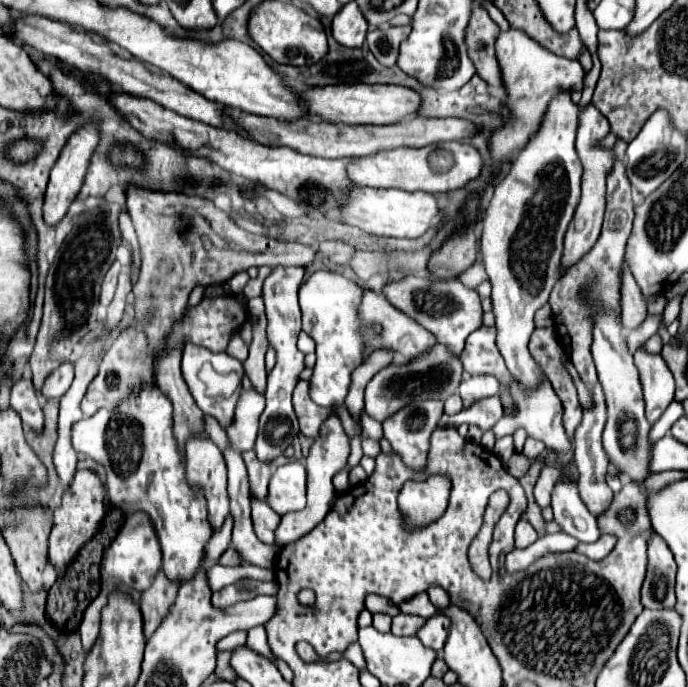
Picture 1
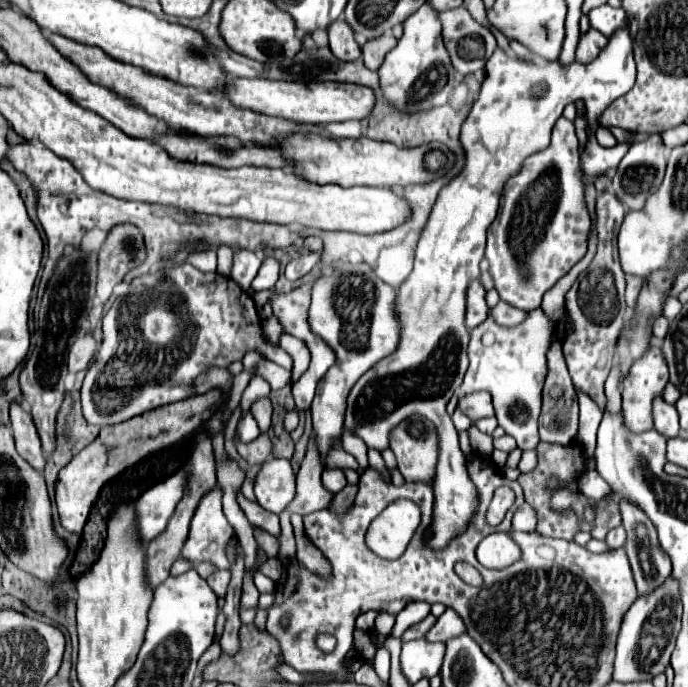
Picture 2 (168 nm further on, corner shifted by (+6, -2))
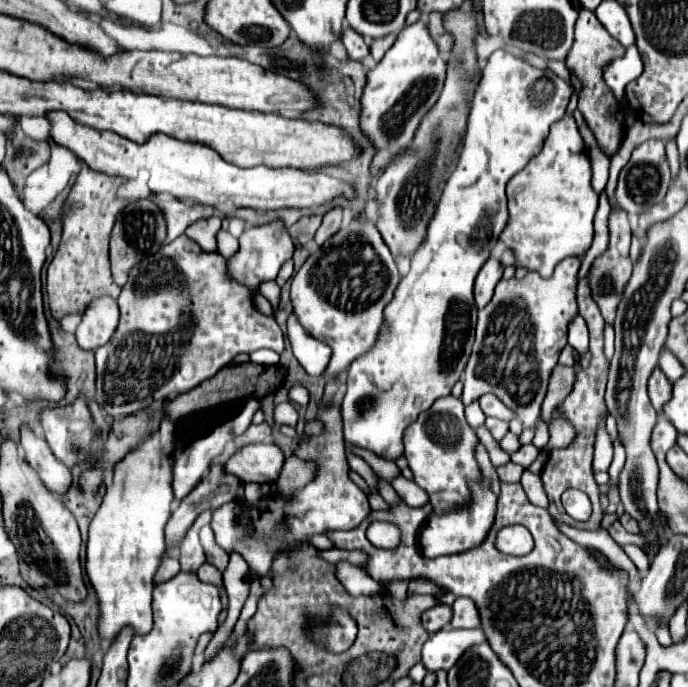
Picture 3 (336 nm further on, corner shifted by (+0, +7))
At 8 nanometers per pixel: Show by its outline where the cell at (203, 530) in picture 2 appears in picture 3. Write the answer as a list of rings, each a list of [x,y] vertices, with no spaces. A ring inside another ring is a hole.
[[[211,510],[203,512],[197,516],[193,526],[187,530],[185,538],[181,540],[179,546],[179,562],[181,562],[181,572],[197,572],[197,568],[205,562],[205,550],[199,540],[199,530],[205,524],[211,524]]]

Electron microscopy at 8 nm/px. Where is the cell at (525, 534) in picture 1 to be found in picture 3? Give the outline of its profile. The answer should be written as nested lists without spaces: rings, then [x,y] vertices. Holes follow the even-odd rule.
[[[525,470],[523,476],[521,476],[521,486],[523,486],[527,498],[531,500],[531,504],[541,506],[541,508],[549,506],[549,500],[545,496],[545,490],[543,490],[543,484],[541,484],[541,478],[537,474]]]

